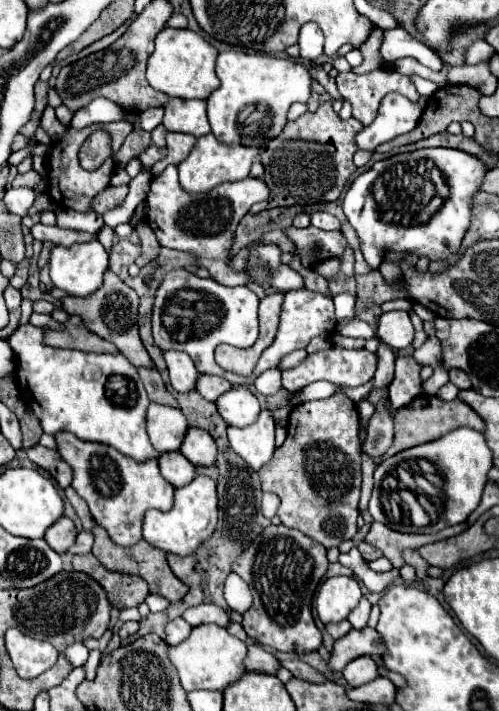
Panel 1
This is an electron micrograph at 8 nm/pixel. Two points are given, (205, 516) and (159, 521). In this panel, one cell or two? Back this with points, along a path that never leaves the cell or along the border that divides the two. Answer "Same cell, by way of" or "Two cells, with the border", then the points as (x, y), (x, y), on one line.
Same cell, by way of (182, 519)

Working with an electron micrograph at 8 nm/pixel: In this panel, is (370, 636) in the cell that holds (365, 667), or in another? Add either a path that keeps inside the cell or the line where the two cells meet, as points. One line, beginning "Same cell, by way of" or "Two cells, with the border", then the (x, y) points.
Two cells, with the border (341, 672), (350, 662), (352, 662), (352, 660), (355, 660), (360, 656), (372, 657)

